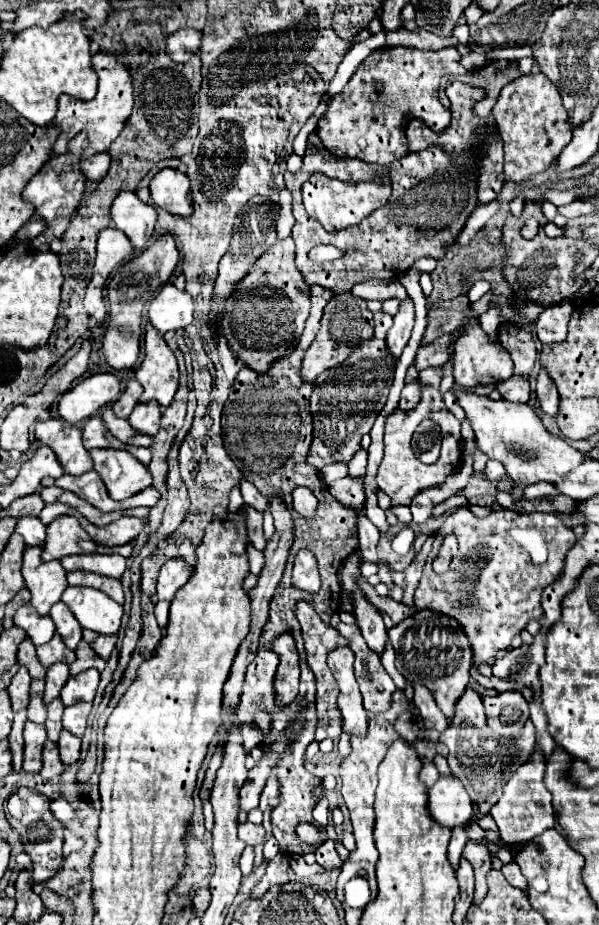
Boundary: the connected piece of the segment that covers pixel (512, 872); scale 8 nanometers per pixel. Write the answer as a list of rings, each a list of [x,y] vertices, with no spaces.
[[[515,860],[509,862],[509,864],[503,864],[501,872],[505,874],[505,878],[507,878],[507,882],[509,882],[511,886],[515,886],[515,888],[523,888],[523,892],[527,892],[527,884],[525,884],[523,874],[521,874],[521,870],[519,870],[519,866],[517,866]]]

